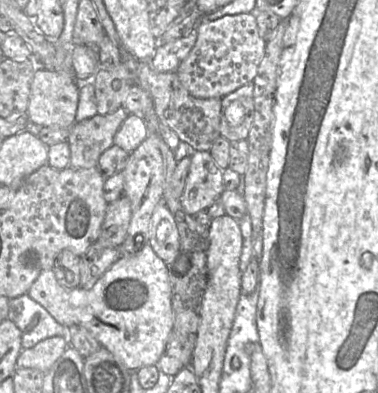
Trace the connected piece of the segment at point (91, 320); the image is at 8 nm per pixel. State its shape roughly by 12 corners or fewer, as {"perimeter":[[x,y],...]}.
{"perimeter":[[149,244],[90,289],[44,270],[27,294],[130,371],[173,331],[167,263]]}

